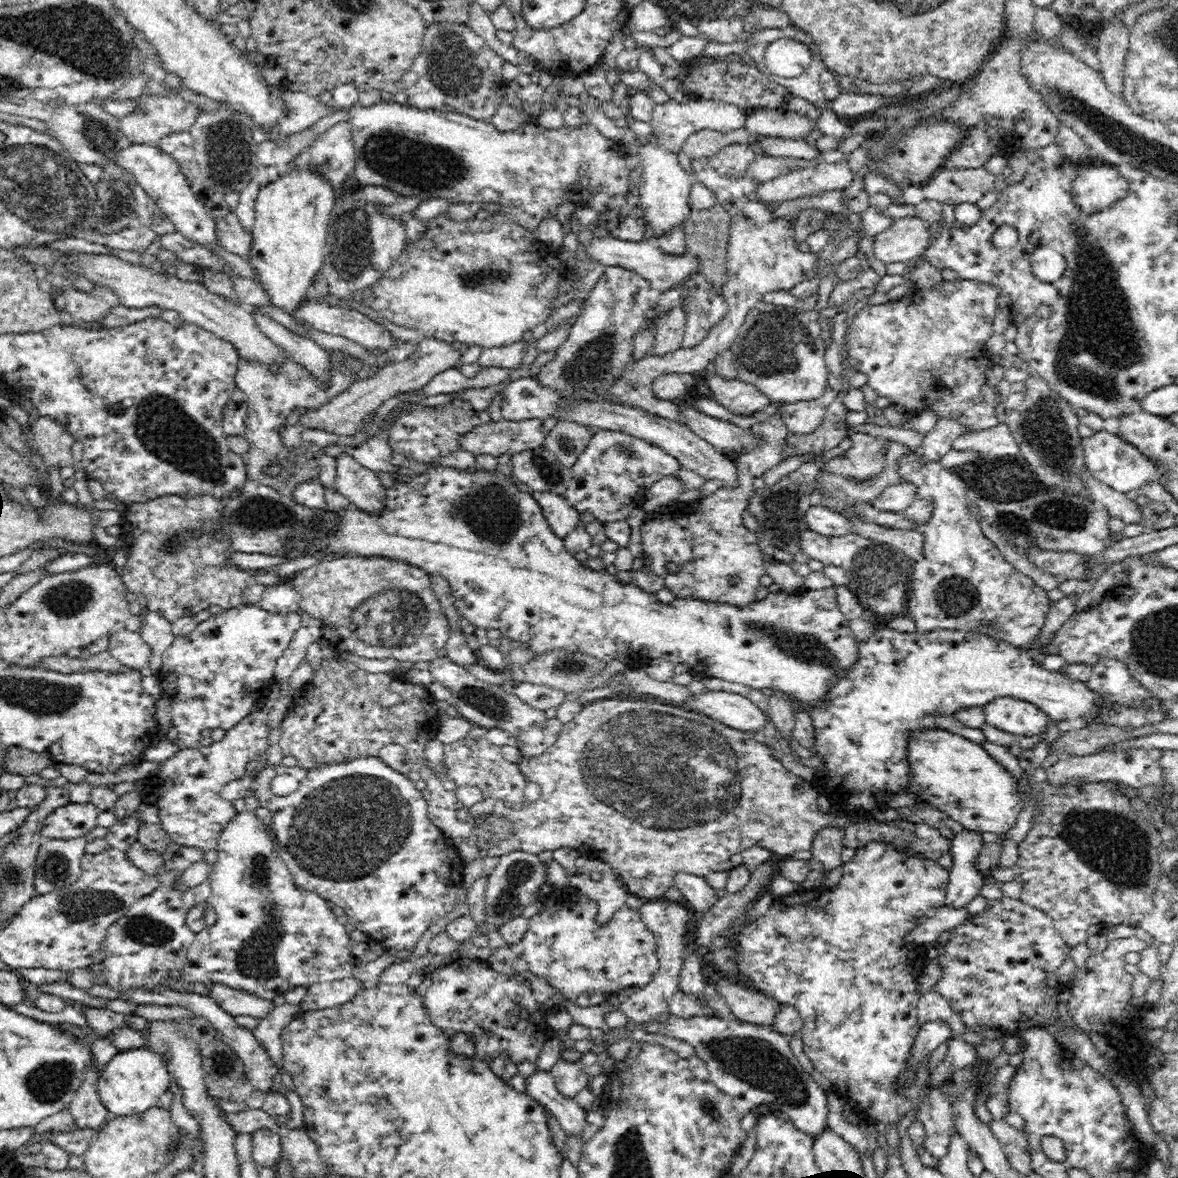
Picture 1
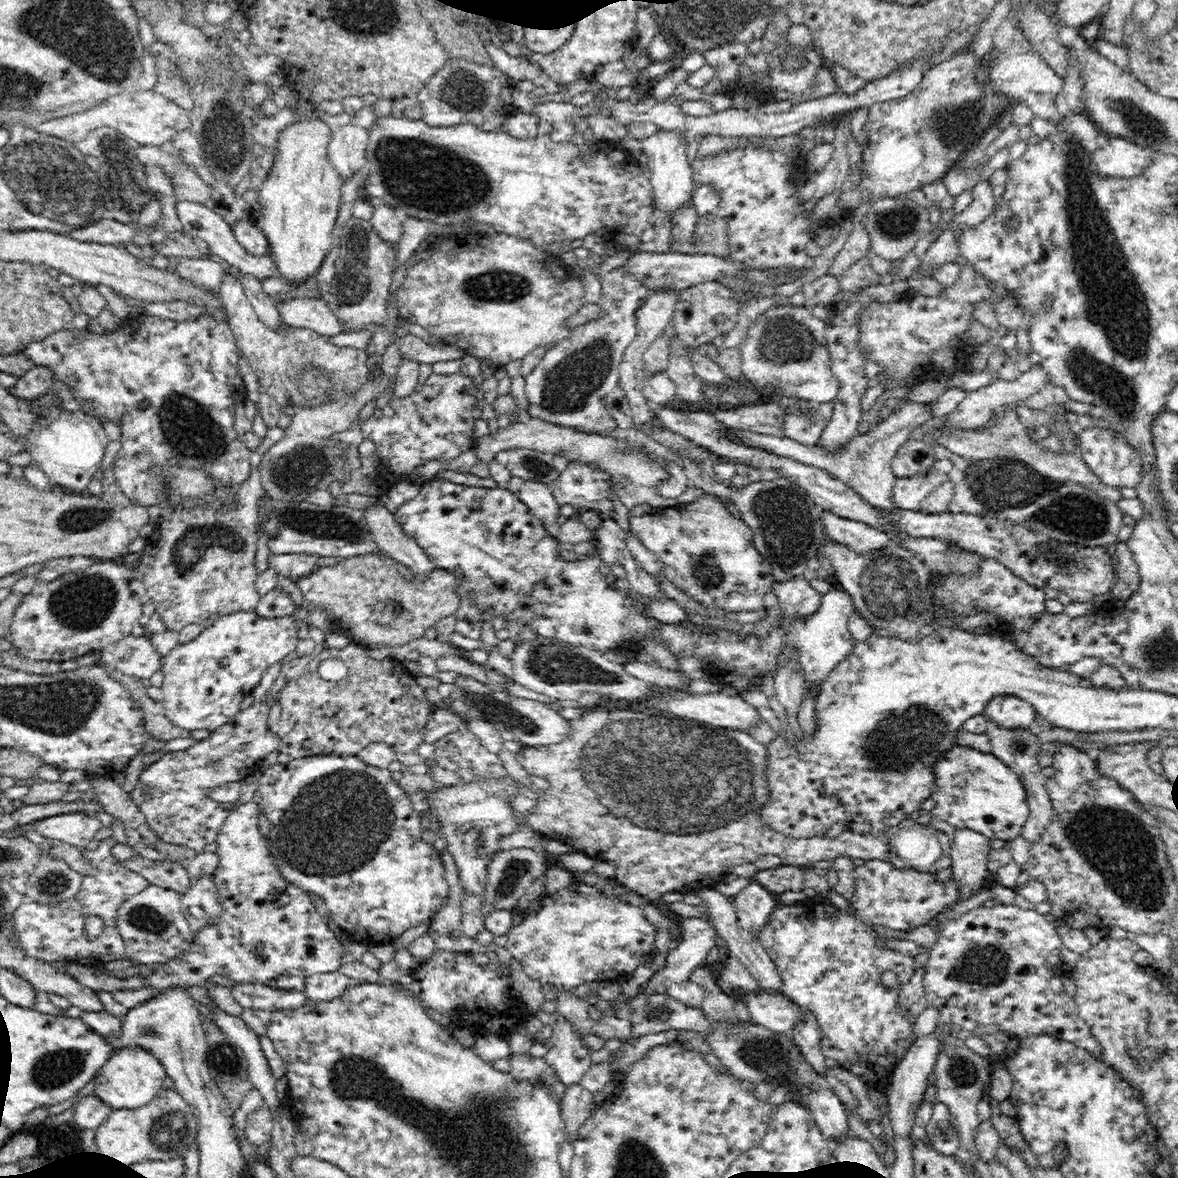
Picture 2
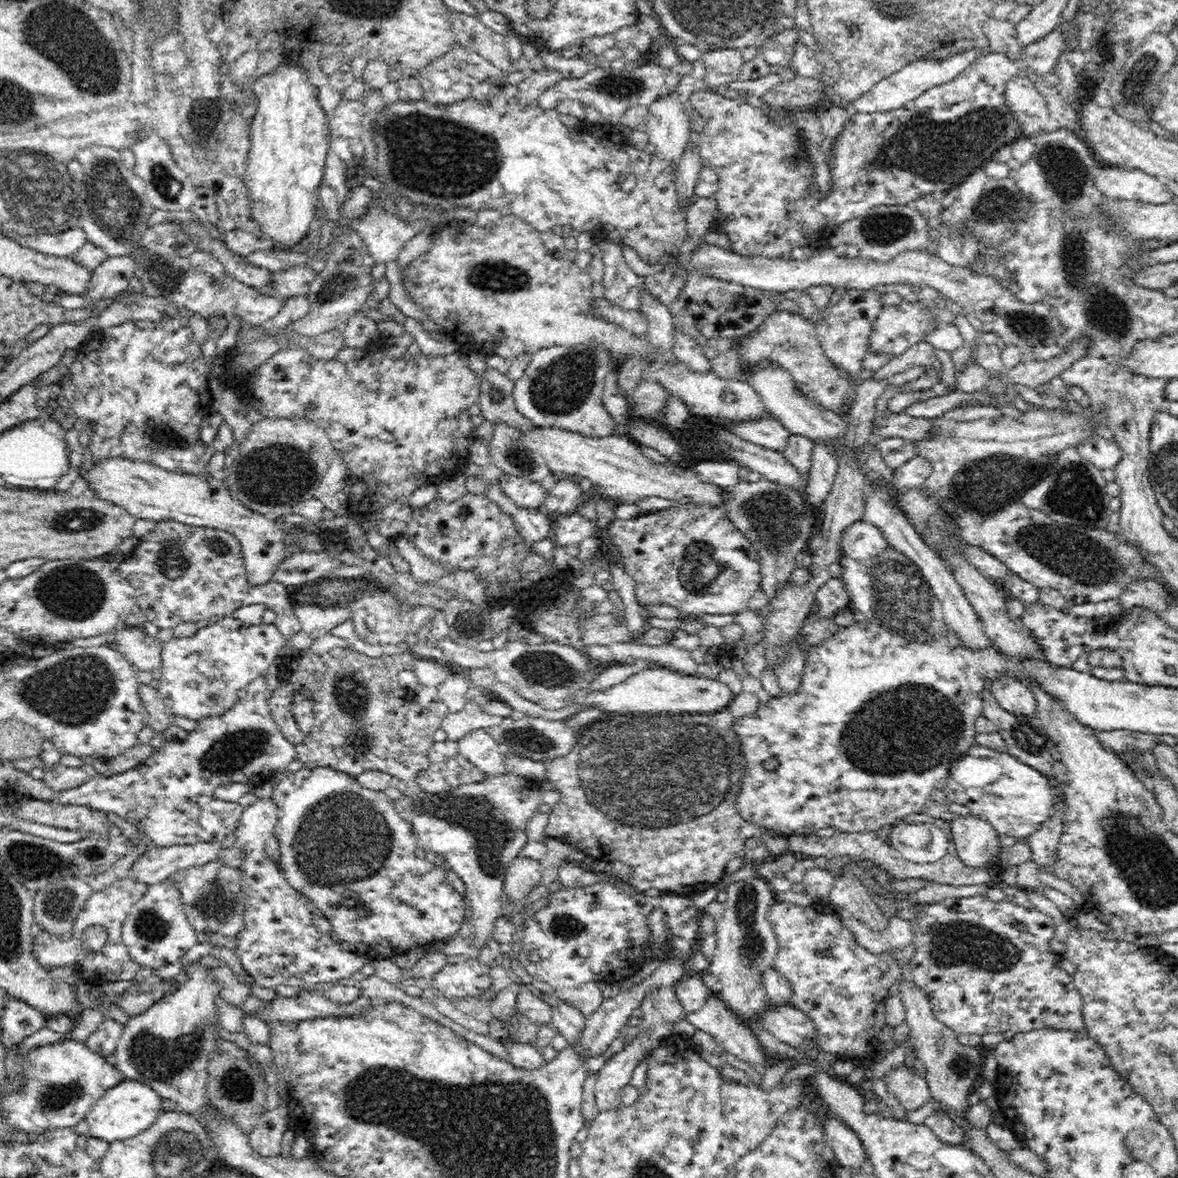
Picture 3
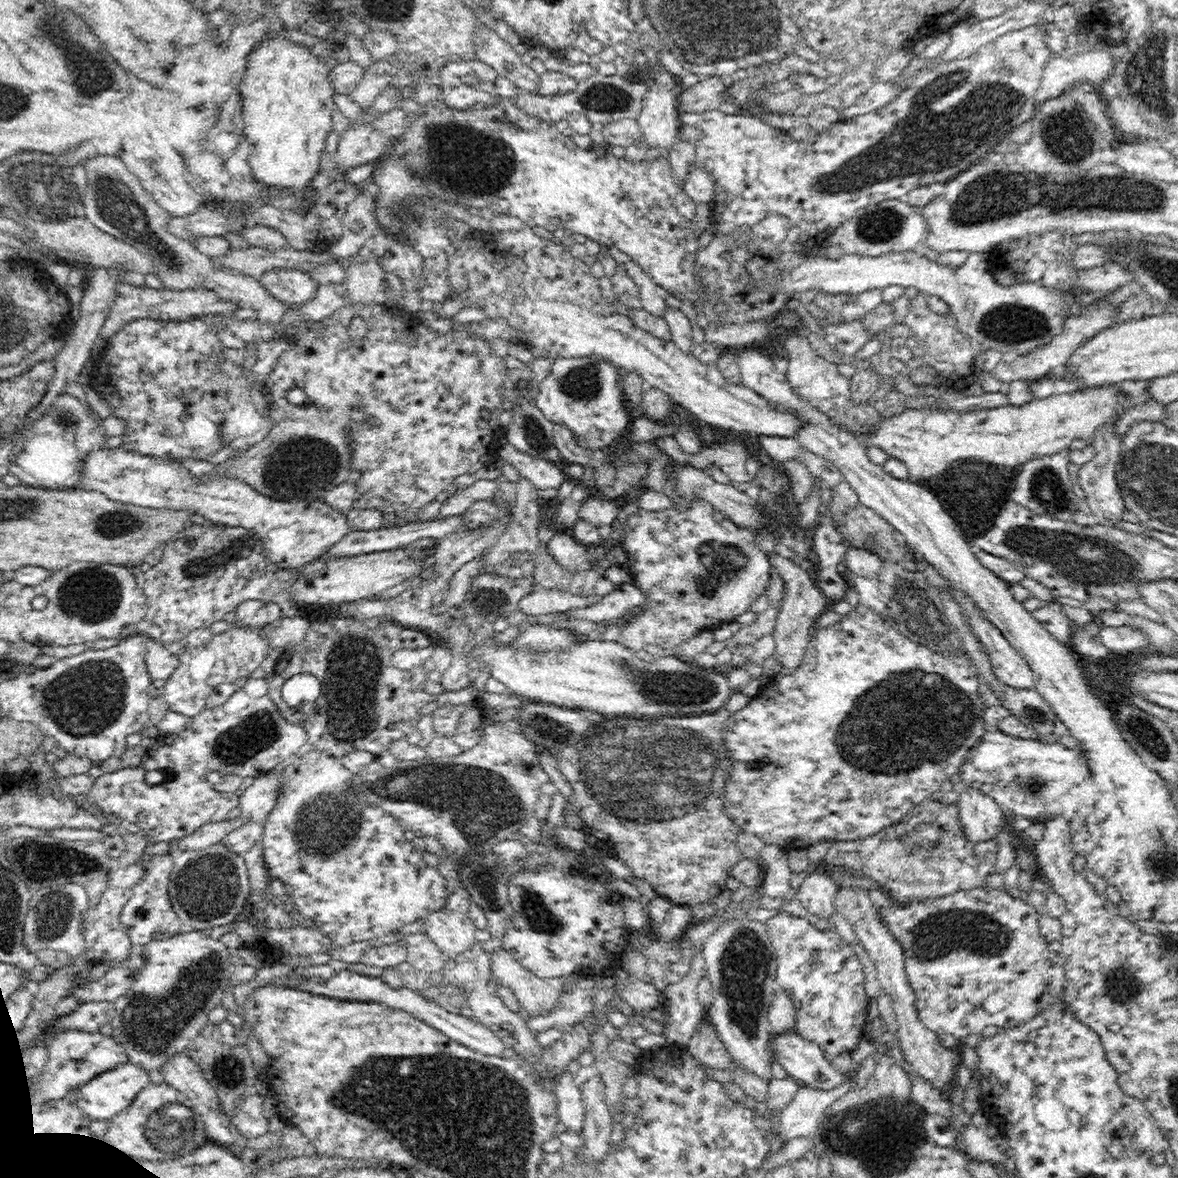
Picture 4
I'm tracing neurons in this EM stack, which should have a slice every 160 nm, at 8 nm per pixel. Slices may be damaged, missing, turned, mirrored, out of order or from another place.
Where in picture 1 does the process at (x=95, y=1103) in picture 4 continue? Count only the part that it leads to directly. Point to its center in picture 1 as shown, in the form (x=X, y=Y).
(x=130, y=1083)

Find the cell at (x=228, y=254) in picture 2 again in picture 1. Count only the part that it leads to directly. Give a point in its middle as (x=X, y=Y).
(x=157, y=173)

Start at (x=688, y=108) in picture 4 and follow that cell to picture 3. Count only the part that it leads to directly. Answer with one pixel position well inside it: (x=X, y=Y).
(x=722, y=67)

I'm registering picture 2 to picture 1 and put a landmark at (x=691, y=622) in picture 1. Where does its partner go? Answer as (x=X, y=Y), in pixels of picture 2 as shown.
(x=701, y=630)

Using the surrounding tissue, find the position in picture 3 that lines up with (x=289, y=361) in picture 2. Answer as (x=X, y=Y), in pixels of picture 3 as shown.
(x=266, y=363)

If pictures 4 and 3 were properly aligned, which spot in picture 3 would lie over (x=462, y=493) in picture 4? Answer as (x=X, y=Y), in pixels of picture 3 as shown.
(x=435, y=505)

